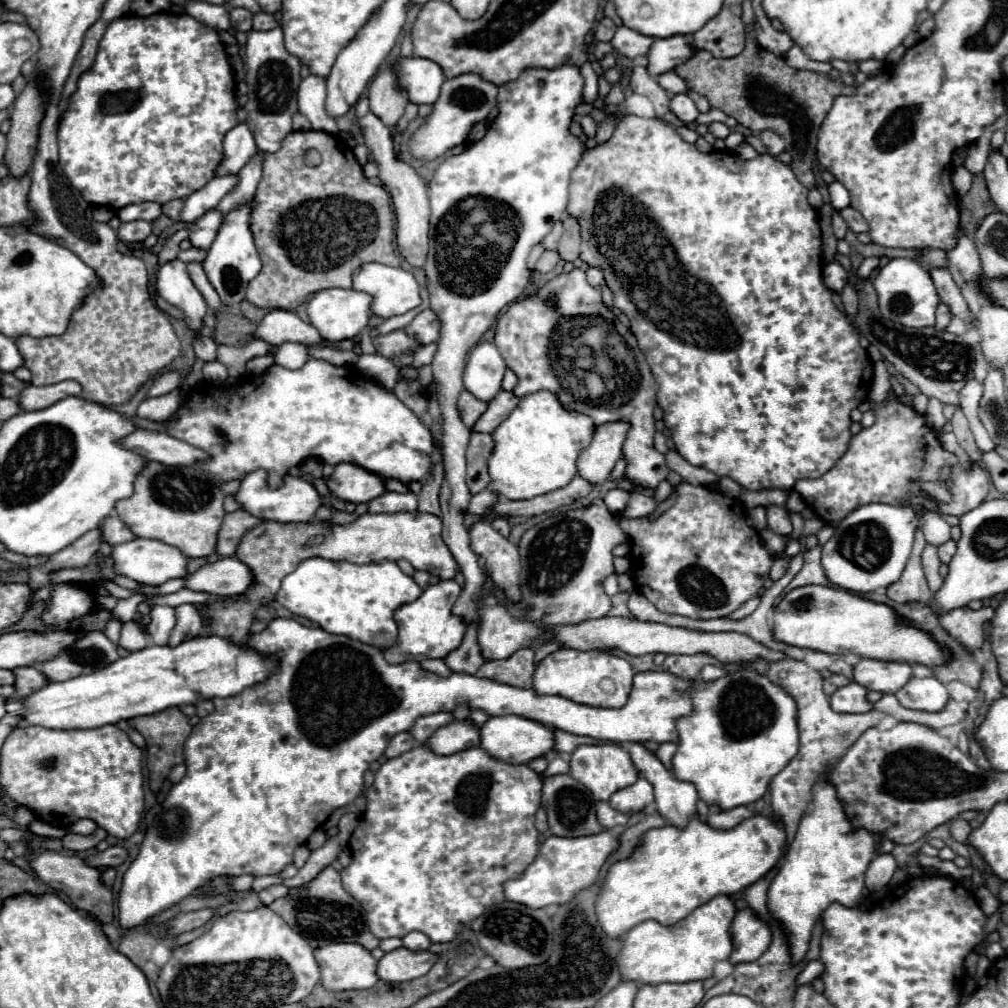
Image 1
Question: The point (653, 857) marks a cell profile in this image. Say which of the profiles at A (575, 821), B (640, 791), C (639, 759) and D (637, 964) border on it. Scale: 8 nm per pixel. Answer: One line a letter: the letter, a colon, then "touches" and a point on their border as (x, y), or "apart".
A: apart
B: apart
C: touches (678, 827)
D: touches (679, 920)

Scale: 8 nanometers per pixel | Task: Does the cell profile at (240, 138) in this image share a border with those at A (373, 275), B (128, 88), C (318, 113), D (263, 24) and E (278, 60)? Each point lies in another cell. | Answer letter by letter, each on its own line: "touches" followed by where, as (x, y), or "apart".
A: apart
B: touches (222, 148)
C: apart
D: apart
E: touches (252, 135)

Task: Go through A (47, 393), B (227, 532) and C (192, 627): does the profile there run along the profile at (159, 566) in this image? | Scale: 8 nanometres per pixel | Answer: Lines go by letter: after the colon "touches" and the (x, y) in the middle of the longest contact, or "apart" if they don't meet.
A: apart
B: apart
C: apart

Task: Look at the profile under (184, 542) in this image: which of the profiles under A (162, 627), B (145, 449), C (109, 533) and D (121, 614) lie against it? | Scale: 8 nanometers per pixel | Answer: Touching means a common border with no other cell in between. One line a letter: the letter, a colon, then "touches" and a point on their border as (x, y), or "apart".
A: apart
B: touches (169, 464)
C: touches (125, 524)
D: apart

